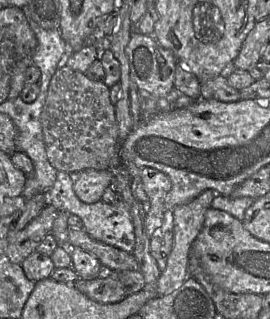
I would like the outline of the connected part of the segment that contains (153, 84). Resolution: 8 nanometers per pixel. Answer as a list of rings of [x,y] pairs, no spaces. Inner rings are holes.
[[[133,32],[126,47],[130,73],[139,91],[163,96],[174,88],[177,60],[153,35]]]

